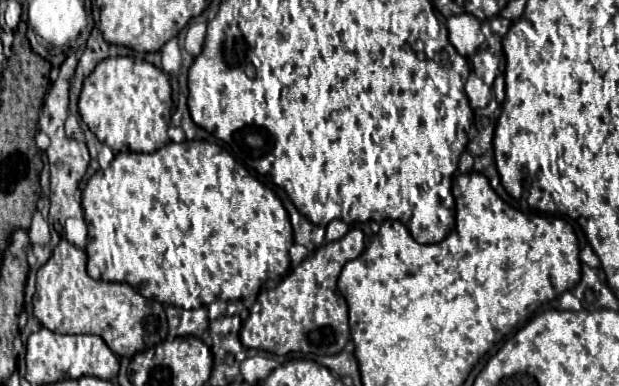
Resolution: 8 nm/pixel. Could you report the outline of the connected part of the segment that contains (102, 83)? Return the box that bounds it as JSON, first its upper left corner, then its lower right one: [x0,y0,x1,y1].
[79,57,171,153]

